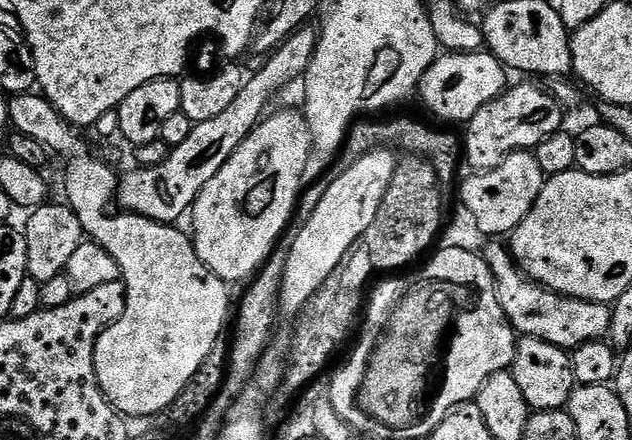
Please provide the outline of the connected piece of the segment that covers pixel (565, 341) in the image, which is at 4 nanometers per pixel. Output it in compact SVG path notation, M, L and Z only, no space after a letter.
M488 241L482 254L488 268L496 279L498 305L512 322L512 327L521 336L541 339L555 347L575 349L595 339L604 339L610 329L611 306L607 303L591 303L581 299L571 299L549 291L540 283L535 283L516 266L512 252L503 242Z

